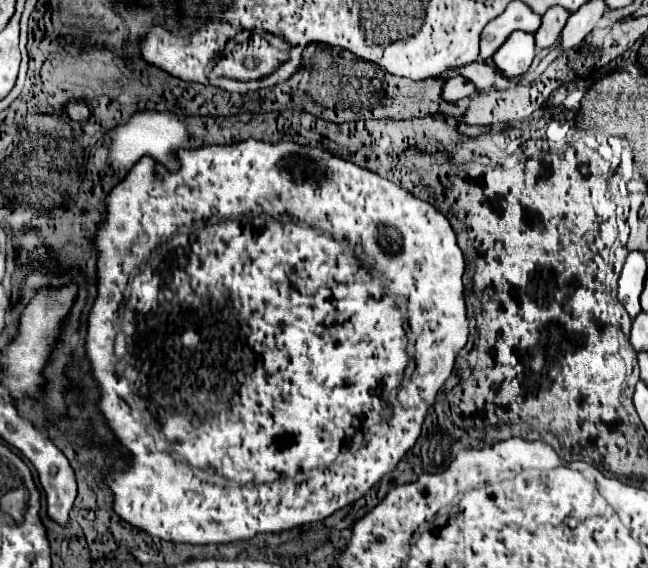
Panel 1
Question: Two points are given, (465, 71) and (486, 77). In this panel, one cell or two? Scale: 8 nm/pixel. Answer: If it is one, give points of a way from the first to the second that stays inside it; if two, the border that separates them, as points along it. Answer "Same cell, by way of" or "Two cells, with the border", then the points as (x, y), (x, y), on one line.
Same cell, by way of (476, 76)

